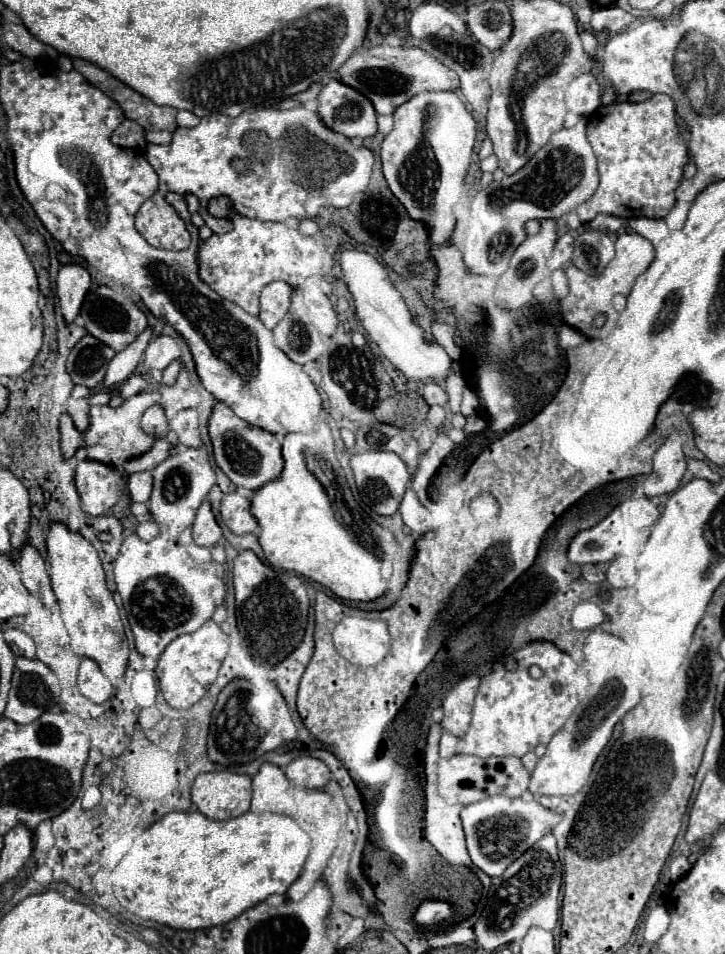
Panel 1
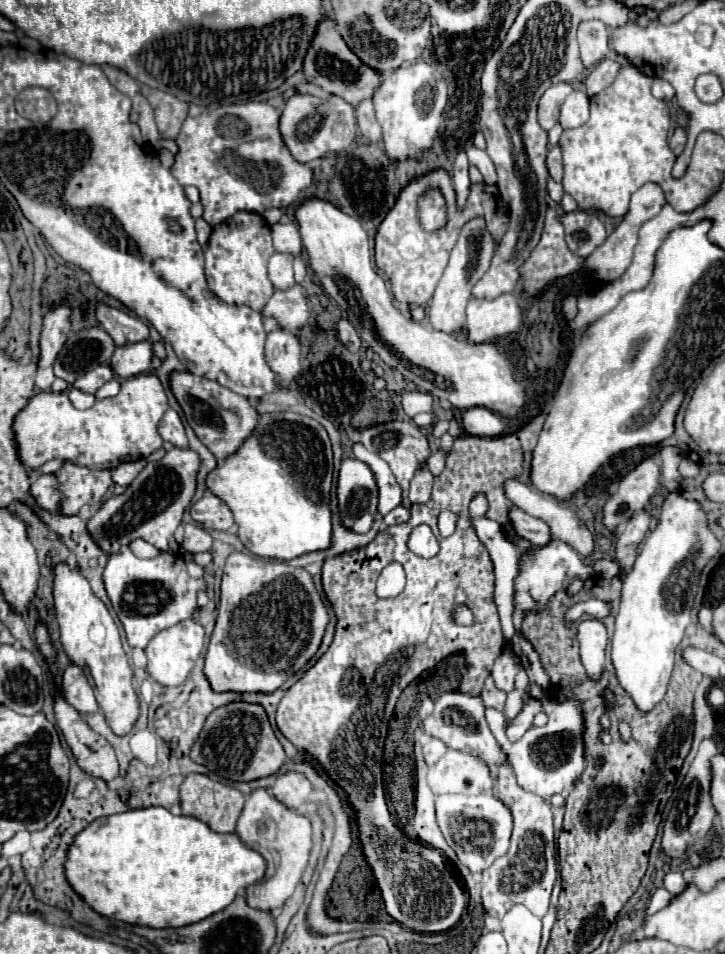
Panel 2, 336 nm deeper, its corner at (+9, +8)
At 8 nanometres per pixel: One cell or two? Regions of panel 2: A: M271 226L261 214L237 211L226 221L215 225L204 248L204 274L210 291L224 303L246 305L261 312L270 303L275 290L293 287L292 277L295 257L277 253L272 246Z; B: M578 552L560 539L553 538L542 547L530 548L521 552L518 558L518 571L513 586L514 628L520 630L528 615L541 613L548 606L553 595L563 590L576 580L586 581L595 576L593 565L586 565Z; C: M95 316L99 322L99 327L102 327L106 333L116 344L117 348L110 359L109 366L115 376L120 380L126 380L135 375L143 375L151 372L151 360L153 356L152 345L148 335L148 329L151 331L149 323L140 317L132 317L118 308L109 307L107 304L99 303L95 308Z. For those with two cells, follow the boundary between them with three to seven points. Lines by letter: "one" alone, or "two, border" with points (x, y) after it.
A: two, border (275, 252), (269, 258), (266, 265), (269, 280), (275, 289)
B: one
C: two, border (149, 340), (125, 342), (117, 346)

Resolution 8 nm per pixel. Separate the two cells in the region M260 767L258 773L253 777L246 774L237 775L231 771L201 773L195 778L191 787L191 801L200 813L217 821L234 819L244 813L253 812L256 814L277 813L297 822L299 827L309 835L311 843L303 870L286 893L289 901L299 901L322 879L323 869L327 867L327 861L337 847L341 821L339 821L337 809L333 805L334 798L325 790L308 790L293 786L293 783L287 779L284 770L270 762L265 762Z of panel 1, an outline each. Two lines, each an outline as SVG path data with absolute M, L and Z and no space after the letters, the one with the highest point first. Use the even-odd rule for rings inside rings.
M265 762L260 767L258 773L252 777L250 812L256 814L277 813L290 817L310 837L311 848L305 860L305 865L303 865L303 870L286 893L289 901L299 901L322 879L323 869L327 867L327 861L329 861L329 857L333 855L333 851L337 847L341 821L339 821L337 809L333 805L334 798L325 790L308 790L293 786L293 783L287 779L284 770L270 762Z
M231 771L201 773L191 787L191 801L200 813L217 821L250 812L252 777Z

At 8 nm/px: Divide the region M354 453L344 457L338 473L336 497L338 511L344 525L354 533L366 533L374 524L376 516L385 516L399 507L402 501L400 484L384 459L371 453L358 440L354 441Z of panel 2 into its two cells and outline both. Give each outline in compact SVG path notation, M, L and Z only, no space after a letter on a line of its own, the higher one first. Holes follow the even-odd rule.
M358 440L354 441L354 443L354 453L351 453L351 457L366 463L371 468L378 487L377 514L385 516L401 504L400 484L394 478L390 466L384 459L380 458L376 453L368 451Z
M351 456L344 457L338 473L336 497L344 525L354 533L366 533L374 524L378 487L371 468Z

